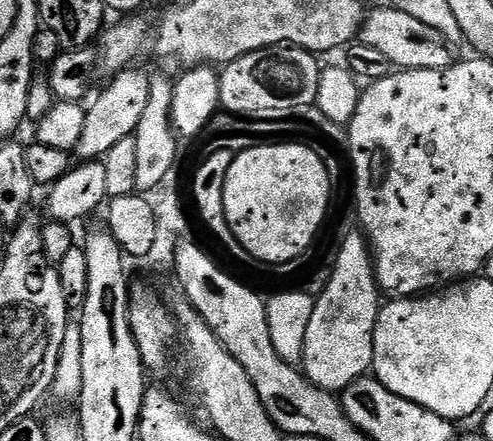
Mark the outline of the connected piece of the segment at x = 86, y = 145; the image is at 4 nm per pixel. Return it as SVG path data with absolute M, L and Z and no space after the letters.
M131 67L122 69L109 78L106 90L95 99L89 102L84 119L84 132L80 134L80 143L72 153L79 162L85 163L95 159L101 159L120 139L133 137L136 127L140 123L140 118L144 115L144 110L148 107L148 91L150 90L149 72Z

